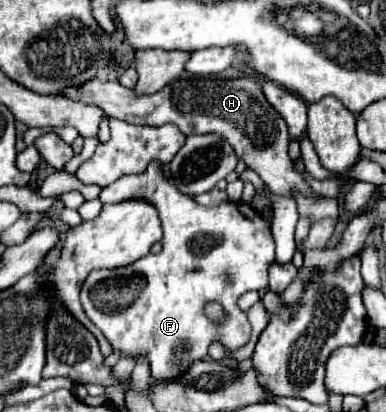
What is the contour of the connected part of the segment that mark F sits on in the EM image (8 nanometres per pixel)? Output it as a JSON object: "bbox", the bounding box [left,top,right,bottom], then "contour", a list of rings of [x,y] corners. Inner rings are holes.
{"bbox":[80,163,274,381],"contour":[[[154,163],[148,165],[146,173],[142,175],[120,177],[102,189],[100,201],[118,203],[130,197],[152,201],[158,207],[164,227],[162,251],[158,255],[146,255],[126,267],[94,269],[82,285],[80,301],[90,321],[110,341],[112,351],[118,351],[122,357],[132,357],[134,361],[148,359],[152,381],[176,381],[182,377],[182,373],[186,373],[186,369],[190,369],[194,361],[202,361],[208,355],[208,345],[212,341],[218,339],[228,349],[238,349],[250,339],[250,323],[246,313],[238,307],[238,299],[246,291],[260,291],[268,287],[268,265],[274,261],[274,239],[270,225],[262,217],[256,217],[256,211],[250,205],[238,203],[236,211],[232,201],[218,207],[202,207],[192,197],[178,193],[178,189],[162,177],[160,167],[162,163]],[[210,299],[222,303],[228,313],[228,321],[220,327],[210,323],[204,315],[204,303]]]}

